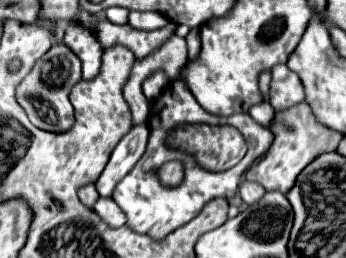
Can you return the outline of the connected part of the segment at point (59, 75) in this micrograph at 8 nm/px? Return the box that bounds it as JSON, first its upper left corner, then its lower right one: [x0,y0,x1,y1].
[17,44,81,130]

